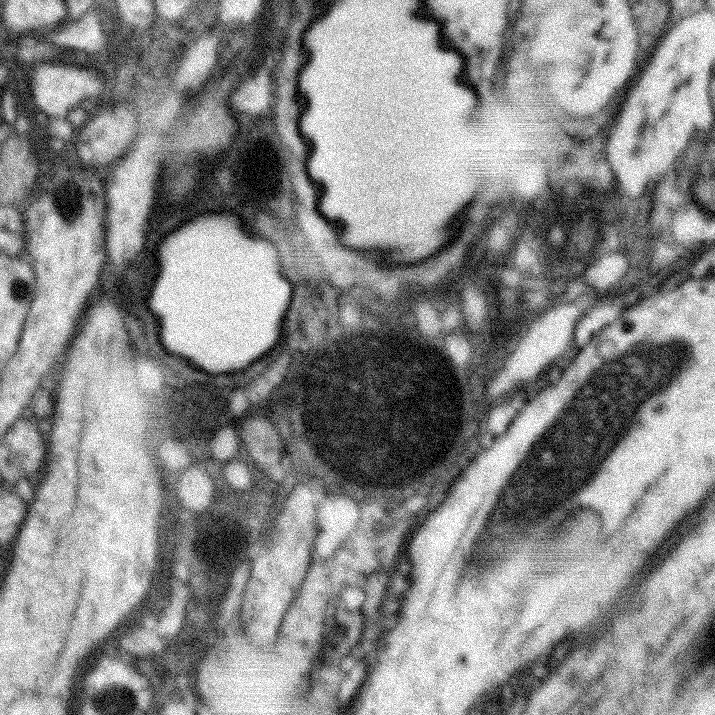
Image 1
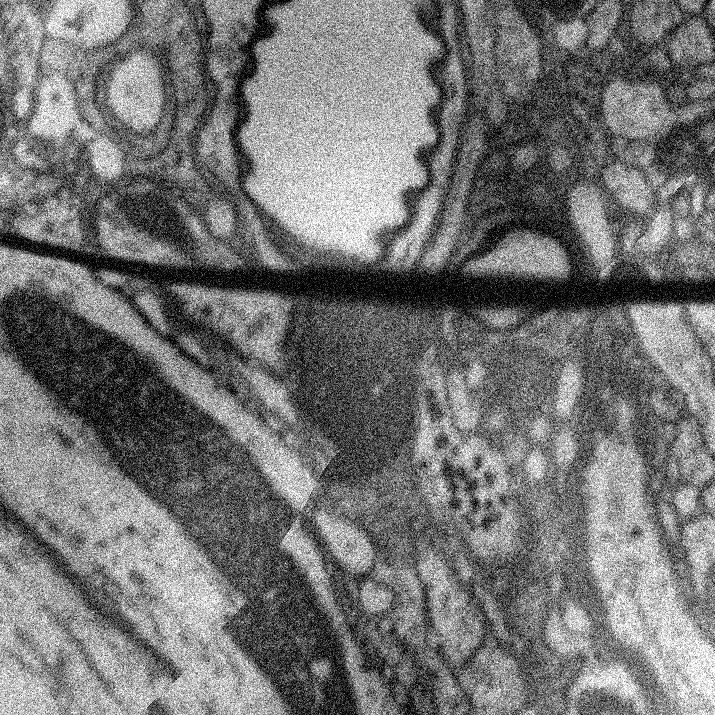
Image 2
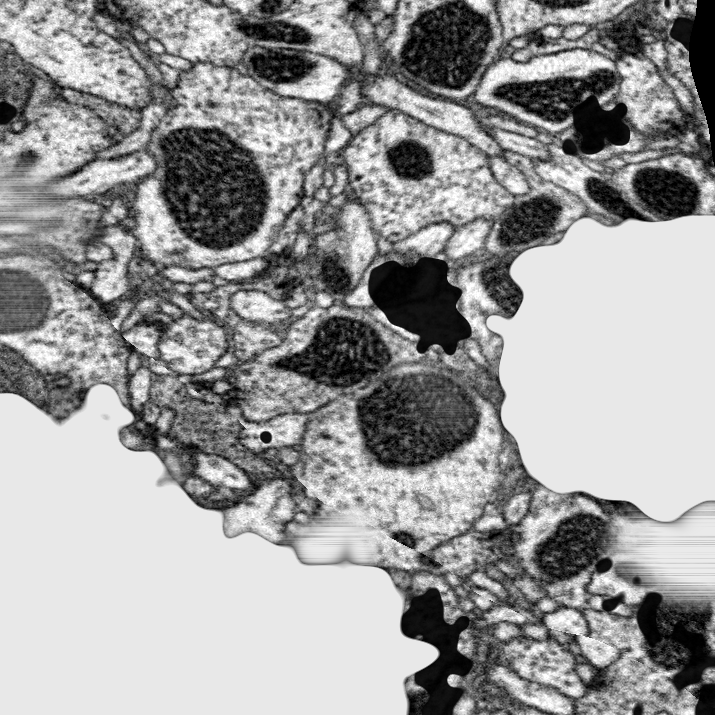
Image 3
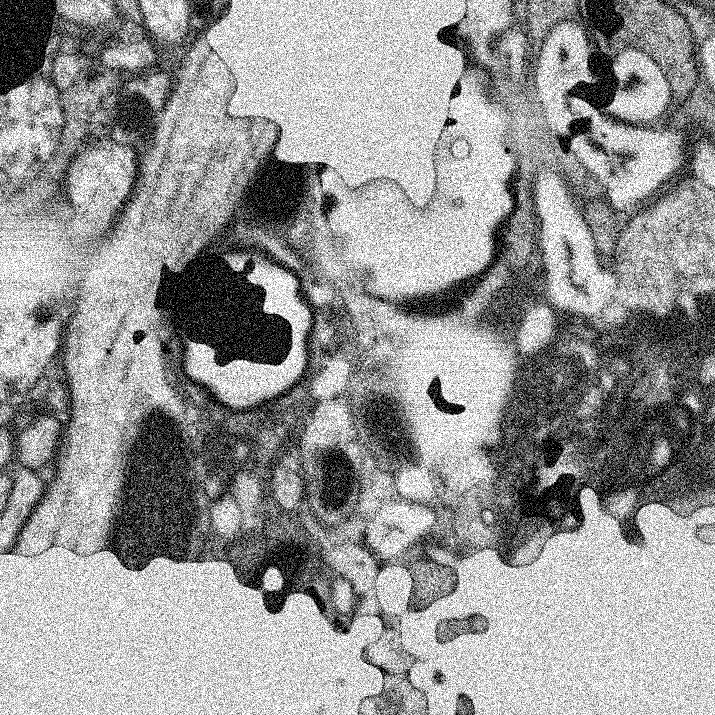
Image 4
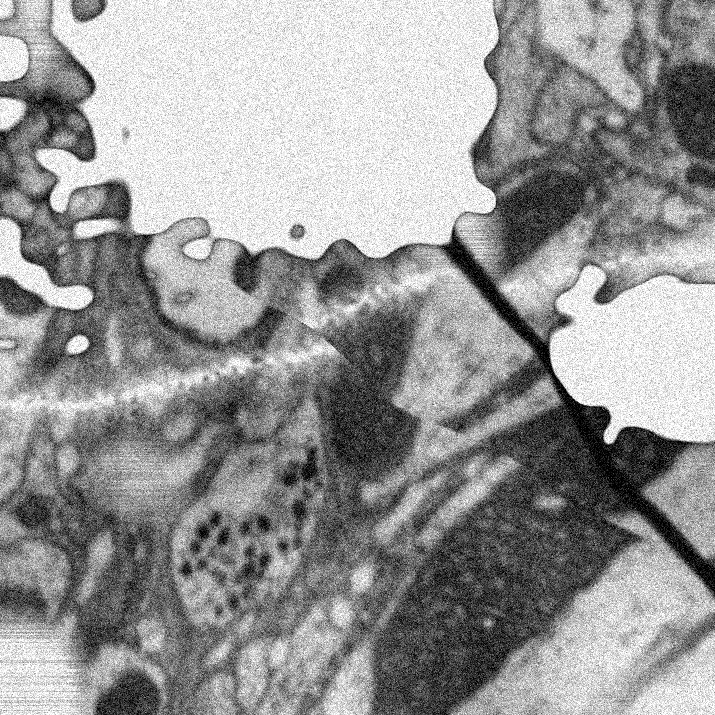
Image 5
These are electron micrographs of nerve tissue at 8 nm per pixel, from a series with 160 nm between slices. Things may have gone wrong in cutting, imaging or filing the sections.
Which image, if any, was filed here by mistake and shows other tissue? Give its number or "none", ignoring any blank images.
3

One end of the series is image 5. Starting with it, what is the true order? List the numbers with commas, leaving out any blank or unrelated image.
5, 2, 1, 4

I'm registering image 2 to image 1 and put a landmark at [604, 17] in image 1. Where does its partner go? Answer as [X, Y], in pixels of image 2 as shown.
[121, 55]

